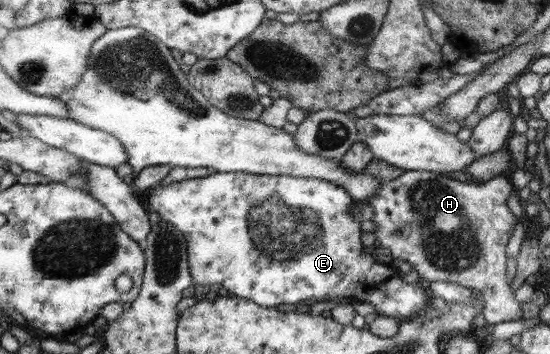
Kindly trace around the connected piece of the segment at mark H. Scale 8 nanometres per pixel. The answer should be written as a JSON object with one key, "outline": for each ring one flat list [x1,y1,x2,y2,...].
{"outline":[[427,171,404,172,400,177,384,181,374,193,374,197,366,203,373,209,371,221,375,225,372,233,376,238,376,246,385,247,391,252,392,259,407,261,419,273,421,280,446,281,459,283,461,287,473,289,484,295,485,309,481,315,489,326,505,321,522,319,522,307,509,289,509,279,505,273,505,245,513,233,517,223,515,215,507,207,507,197,513,193,508,179,496,176,483,183,463,183,449,179,446,175]]}

